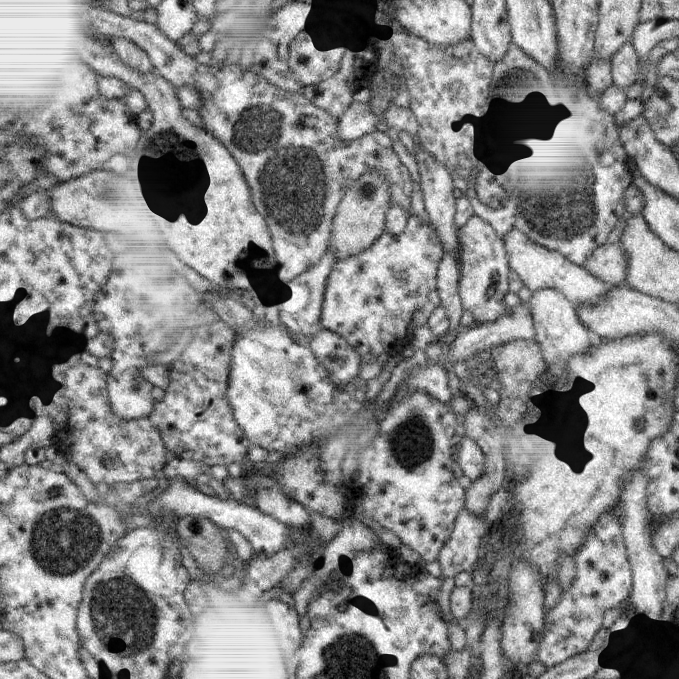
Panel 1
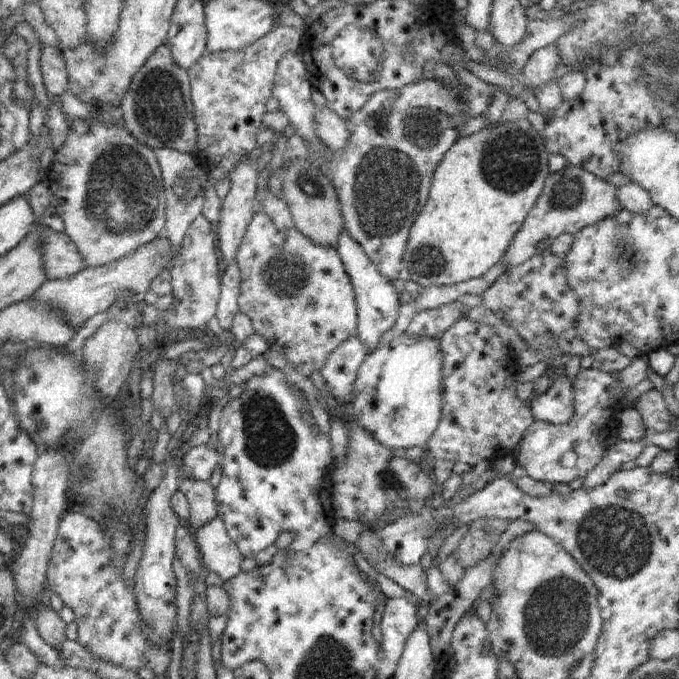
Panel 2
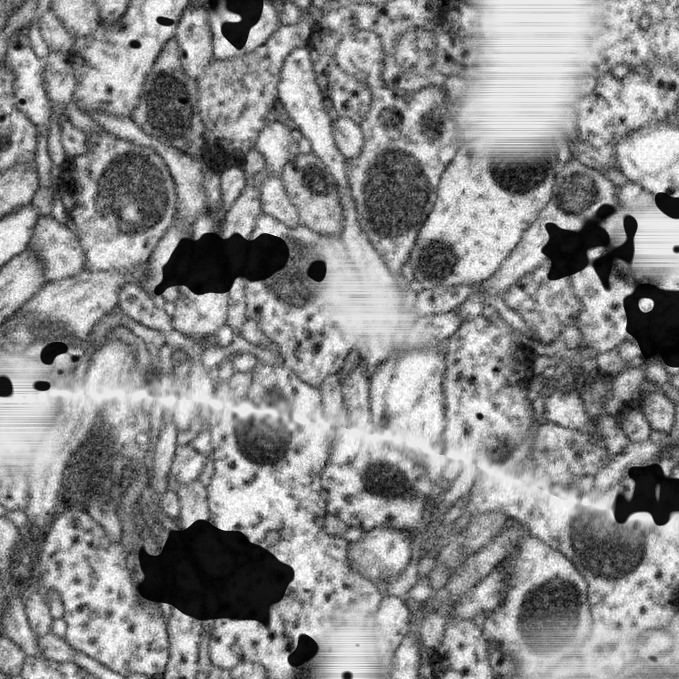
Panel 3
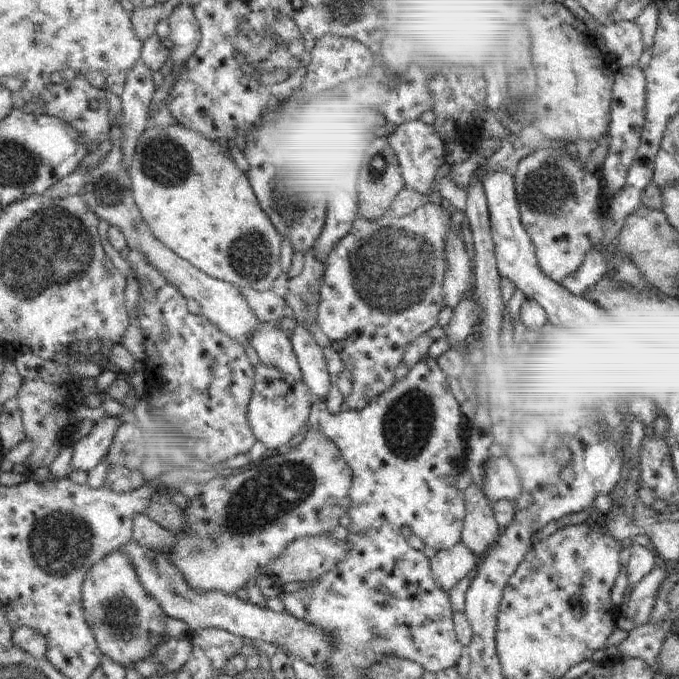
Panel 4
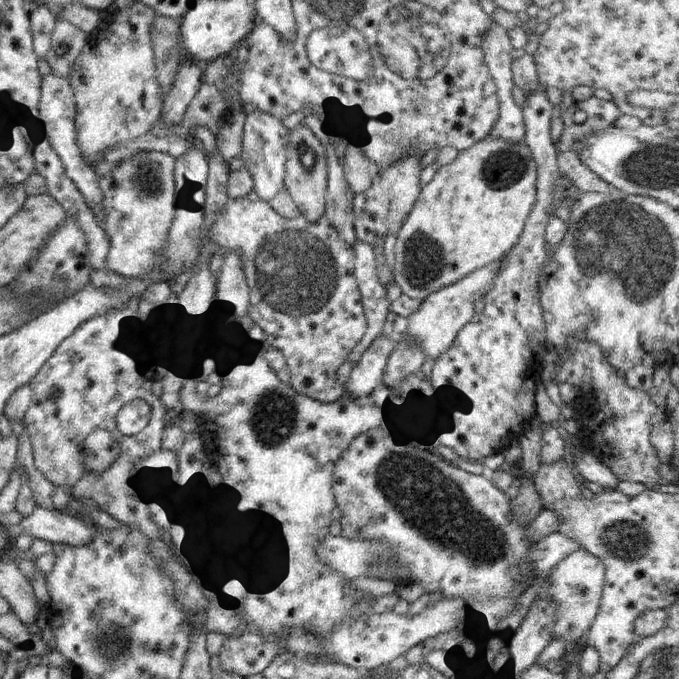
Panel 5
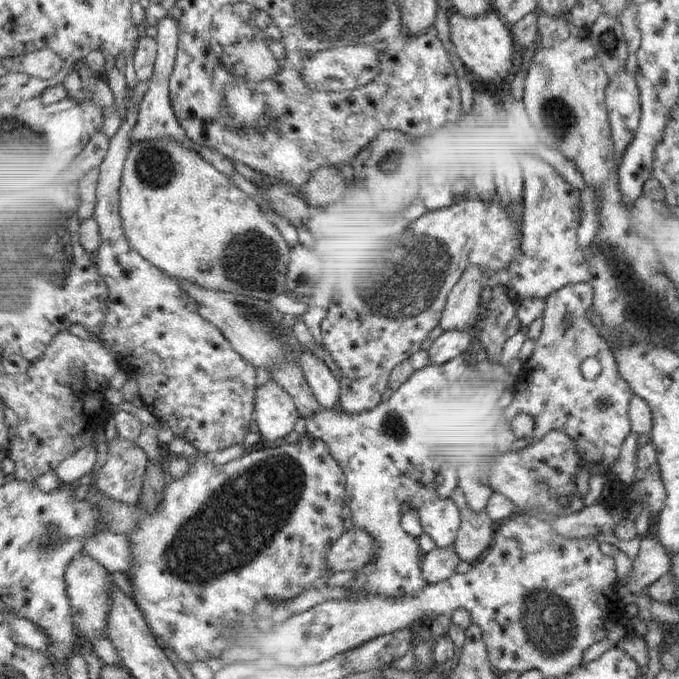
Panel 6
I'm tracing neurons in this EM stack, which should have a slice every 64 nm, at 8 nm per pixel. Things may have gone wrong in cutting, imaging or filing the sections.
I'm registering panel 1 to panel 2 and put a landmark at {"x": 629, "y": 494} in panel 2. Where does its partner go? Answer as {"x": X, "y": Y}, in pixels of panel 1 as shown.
{"x": 49, "y": 494}

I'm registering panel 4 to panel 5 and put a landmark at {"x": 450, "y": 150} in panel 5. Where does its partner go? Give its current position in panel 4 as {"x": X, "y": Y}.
{"x": 224, "y": 146}

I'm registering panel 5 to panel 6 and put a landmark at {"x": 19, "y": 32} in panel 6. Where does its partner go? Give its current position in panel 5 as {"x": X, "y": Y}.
{"x": 667, "y": 71}

